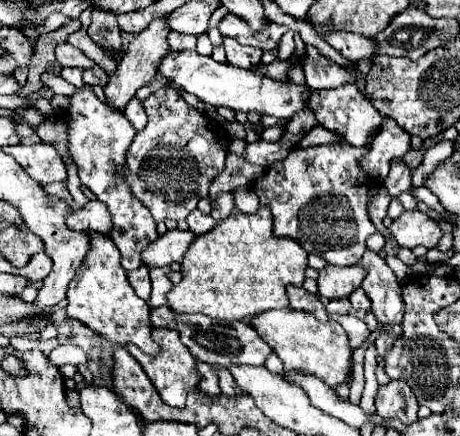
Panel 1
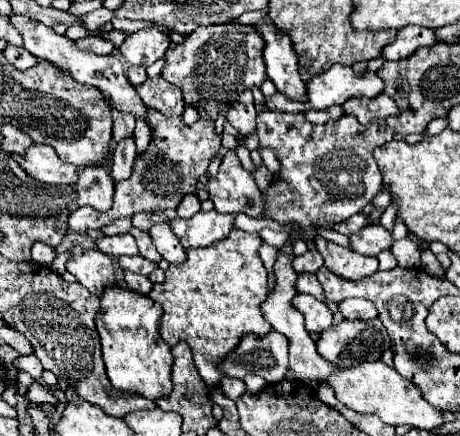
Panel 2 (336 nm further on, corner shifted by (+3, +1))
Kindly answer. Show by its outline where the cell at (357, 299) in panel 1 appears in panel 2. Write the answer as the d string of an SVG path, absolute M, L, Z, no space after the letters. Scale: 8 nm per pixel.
M352 297L352 299L338 303L338 309L342 311L346 319L374 319L378 315L372 301L360 299L360 297Z

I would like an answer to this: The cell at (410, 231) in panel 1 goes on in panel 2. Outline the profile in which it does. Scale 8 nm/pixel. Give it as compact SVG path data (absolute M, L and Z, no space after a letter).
M368 225L368 229L360 229L358 233L354 233L350 237L352 249L360 255L368 255L368 257L376 257L382 251L392 249L392 231L388 231L382 225Z

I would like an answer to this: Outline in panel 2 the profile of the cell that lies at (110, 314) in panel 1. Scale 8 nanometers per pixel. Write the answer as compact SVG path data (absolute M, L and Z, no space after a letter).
M118 285L104 287L100 297L100 311L96 315L96 329L102 343L102 357L110 383L122 391L134 391L148 399L166 397L172 391L170 347L158 335L160 305L150 297Z

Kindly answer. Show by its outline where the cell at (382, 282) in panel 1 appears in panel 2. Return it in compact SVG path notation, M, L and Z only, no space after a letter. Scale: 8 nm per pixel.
M378 317L370 321L344 319L326 329L316 345L320 355L334 367L350 367L360 361L378 359L390 347L390 339Z

